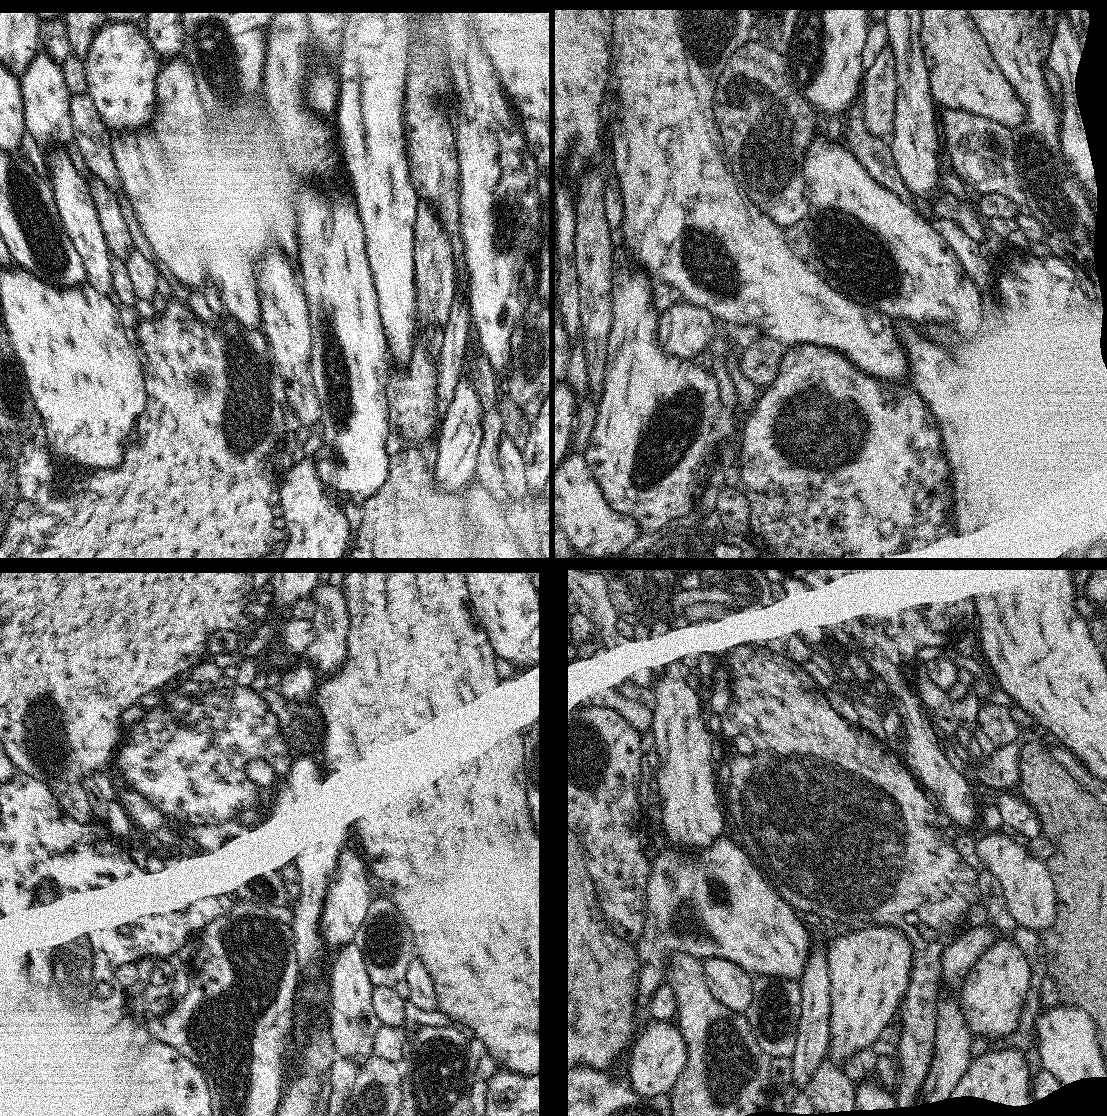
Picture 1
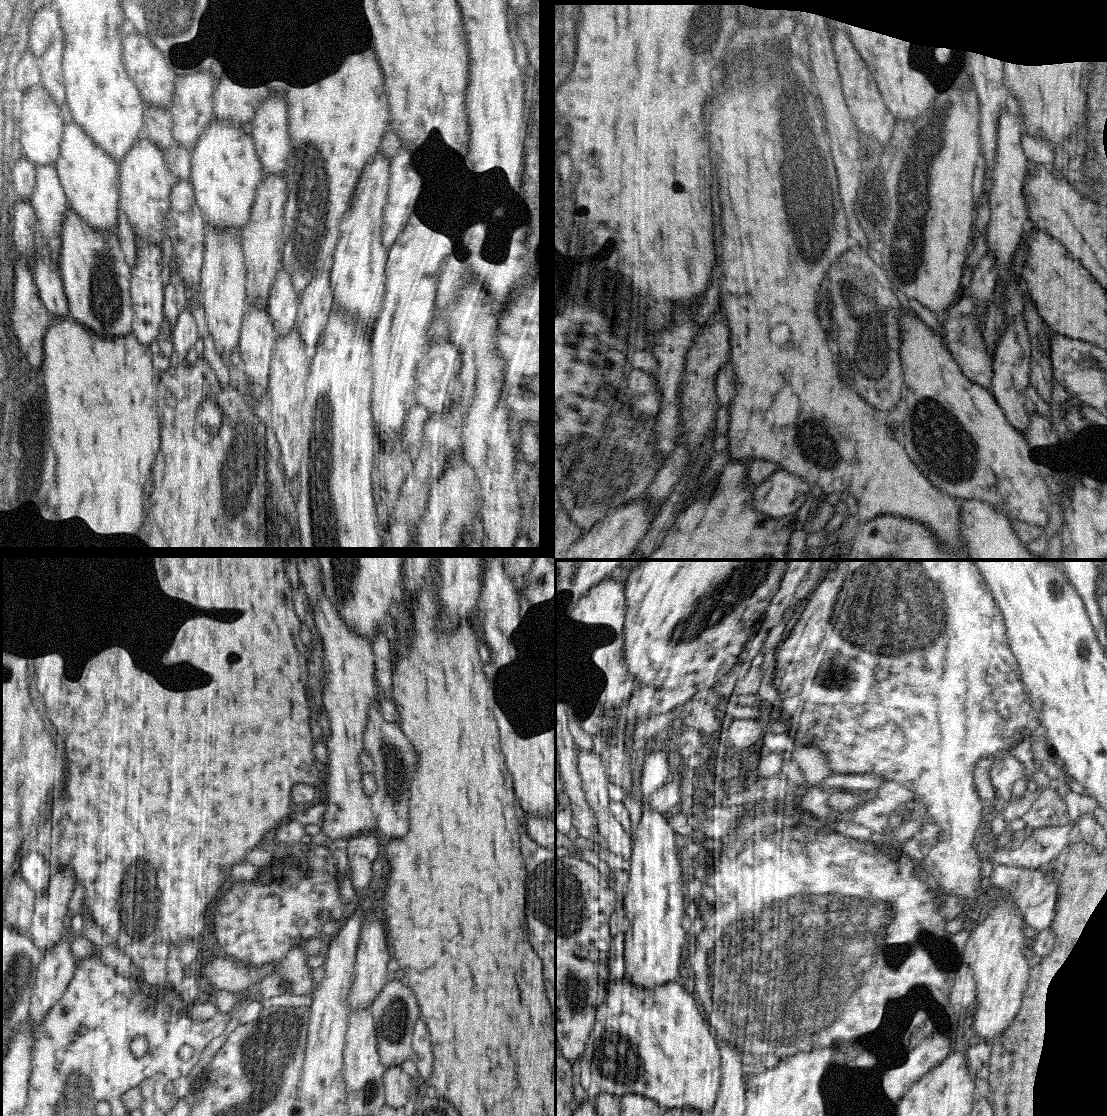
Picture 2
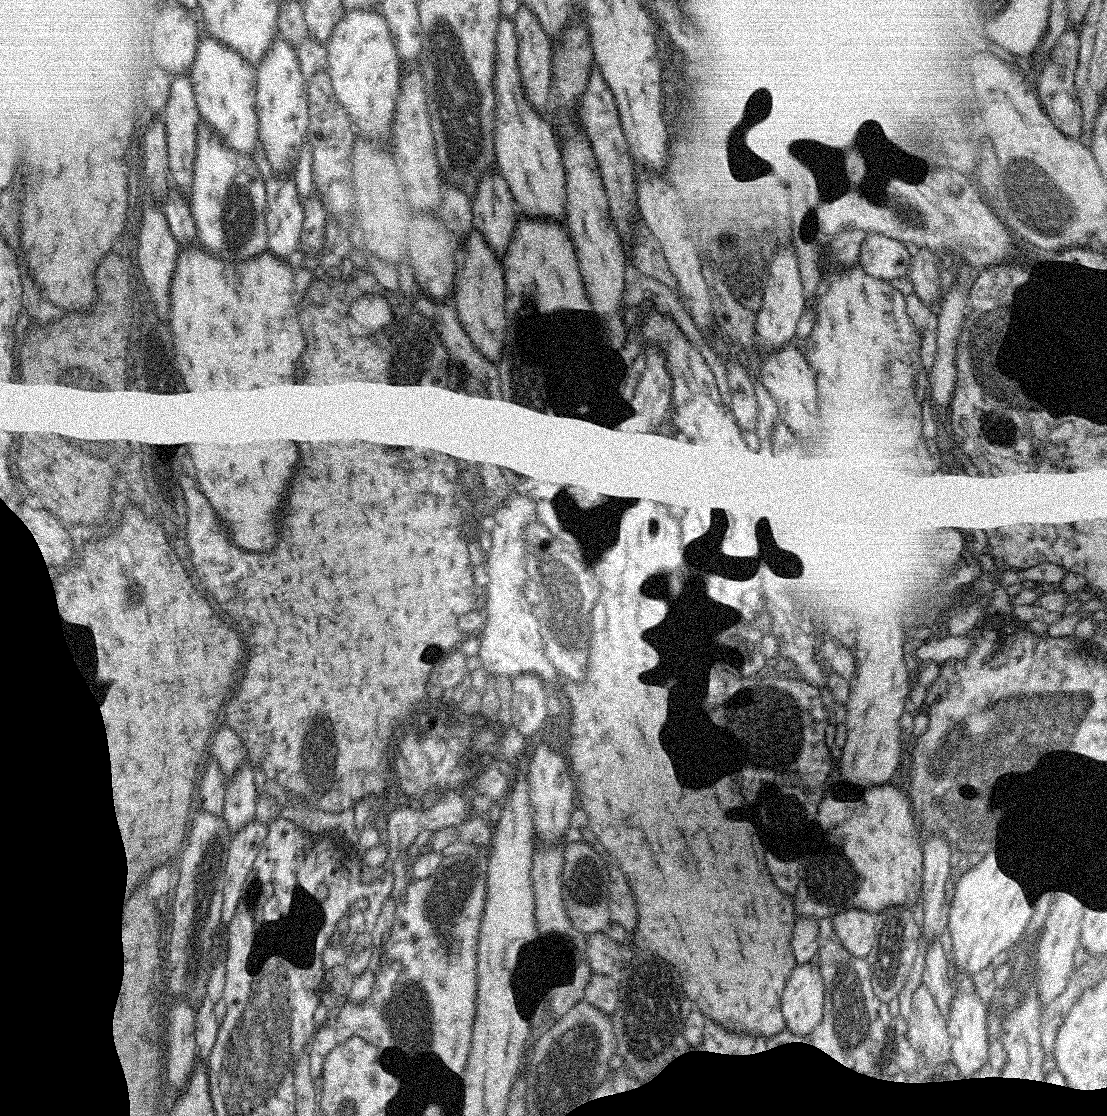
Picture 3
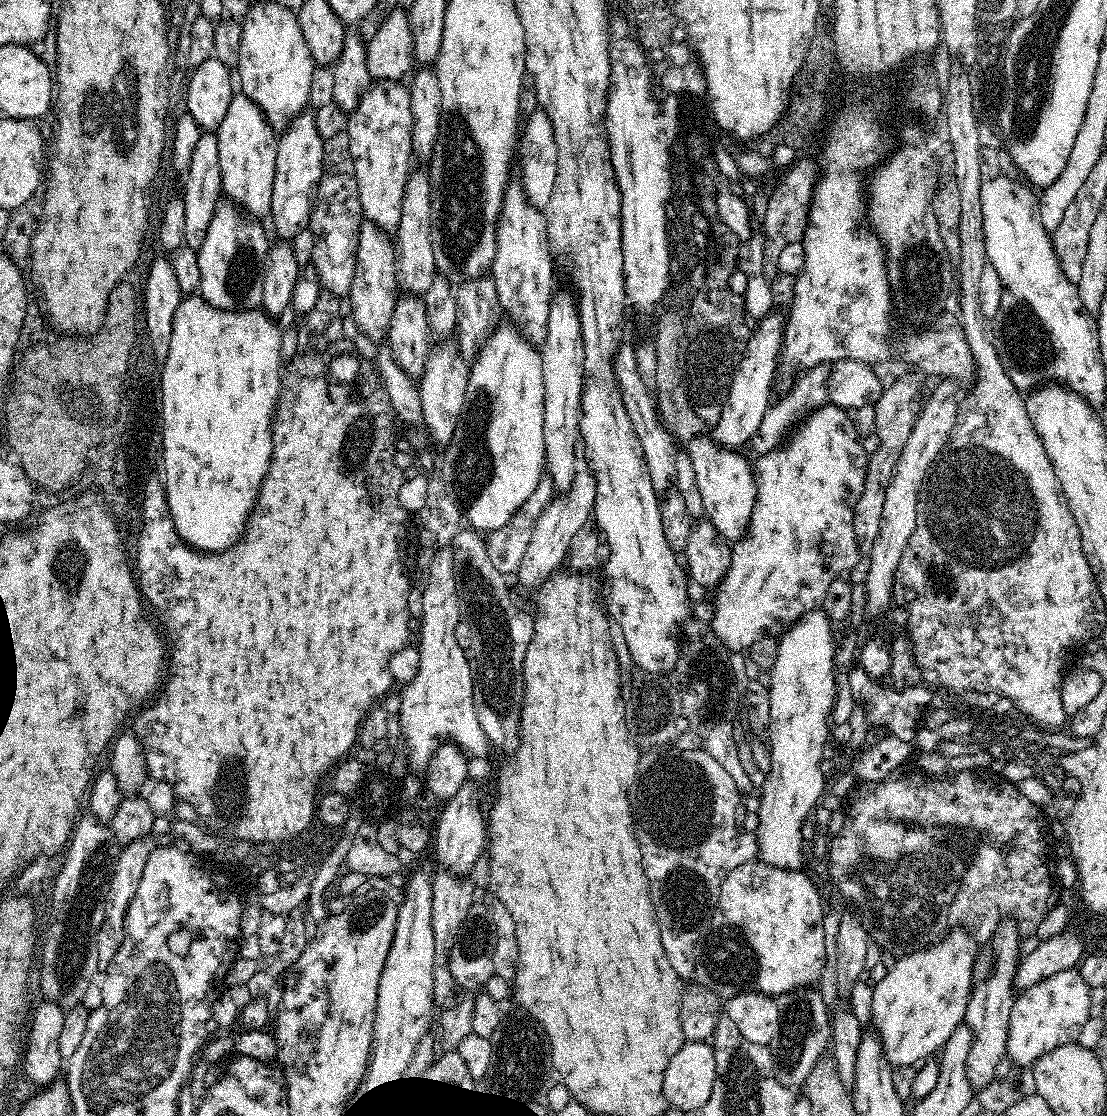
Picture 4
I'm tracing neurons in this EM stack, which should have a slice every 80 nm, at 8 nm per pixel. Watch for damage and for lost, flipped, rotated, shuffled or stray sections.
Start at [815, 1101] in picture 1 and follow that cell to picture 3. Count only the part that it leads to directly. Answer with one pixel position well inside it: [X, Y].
[926, 1030]

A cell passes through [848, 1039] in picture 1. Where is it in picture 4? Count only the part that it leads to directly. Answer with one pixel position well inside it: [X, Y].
[925, 996]

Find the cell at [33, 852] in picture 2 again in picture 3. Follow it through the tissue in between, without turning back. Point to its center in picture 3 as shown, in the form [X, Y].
[226, 745]

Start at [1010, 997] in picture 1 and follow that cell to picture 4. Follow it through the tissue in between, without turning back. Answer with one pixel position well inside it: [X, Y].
[1046, 1015]

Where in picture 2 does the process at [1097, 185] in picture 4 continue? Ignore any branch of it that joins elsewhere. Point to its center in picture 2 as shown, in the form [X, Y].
[962, 338]

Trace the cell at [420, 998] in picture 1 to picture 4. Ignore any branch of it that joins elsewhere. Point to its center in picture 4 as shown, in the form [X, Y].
[507, 954]

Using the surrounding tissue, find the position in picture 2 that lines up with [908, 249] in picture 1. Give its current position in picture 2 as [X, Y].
[993, 445]

